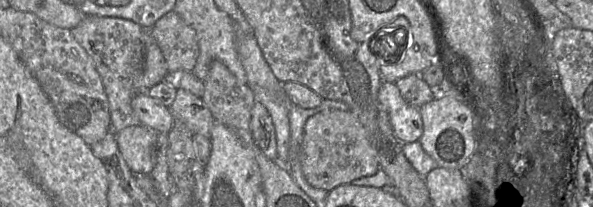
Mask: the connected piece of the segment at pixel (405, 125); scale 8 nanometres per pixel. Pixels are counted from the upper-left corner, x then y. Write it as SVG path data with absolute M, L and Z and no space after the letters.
M382 82L378 93L378 103L380 109L388 113L394 134L399 140L405 143L419 141L423 134L423 120L419 108L405 101L395 83Z

